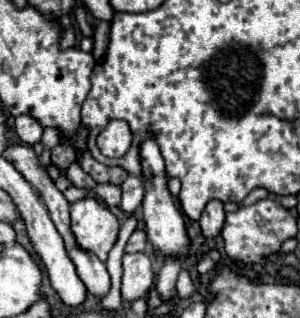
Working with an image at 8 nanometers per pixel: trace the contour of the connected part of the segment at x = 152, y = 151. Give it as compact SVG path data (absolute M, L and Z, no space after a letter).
M146 138L140 144L140 164L142 164L142 178L144 178L144 200L142 200L142 218L146 222L148 240L158 248L160 256L184 256L188 252L188 234L184 228L184 218L176 208L172 194L168 192L168 176L164 168L164 158L154 138Z

